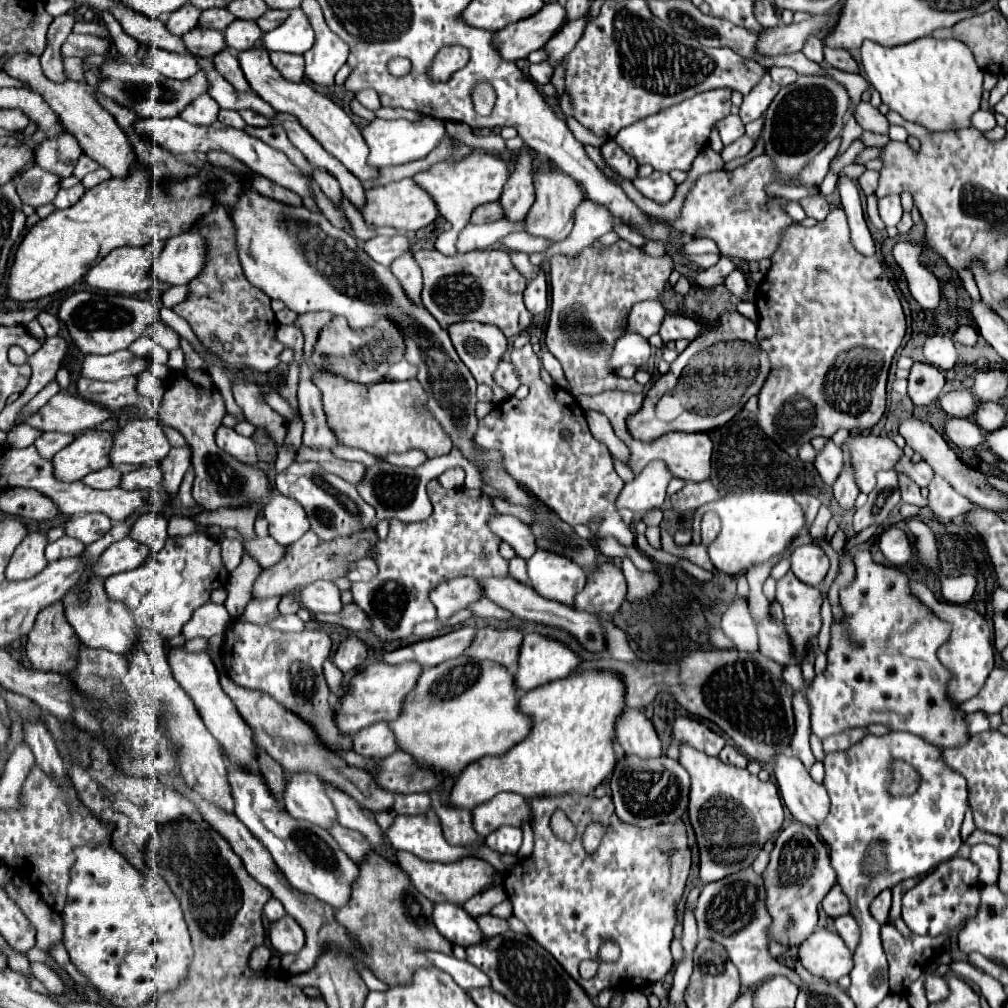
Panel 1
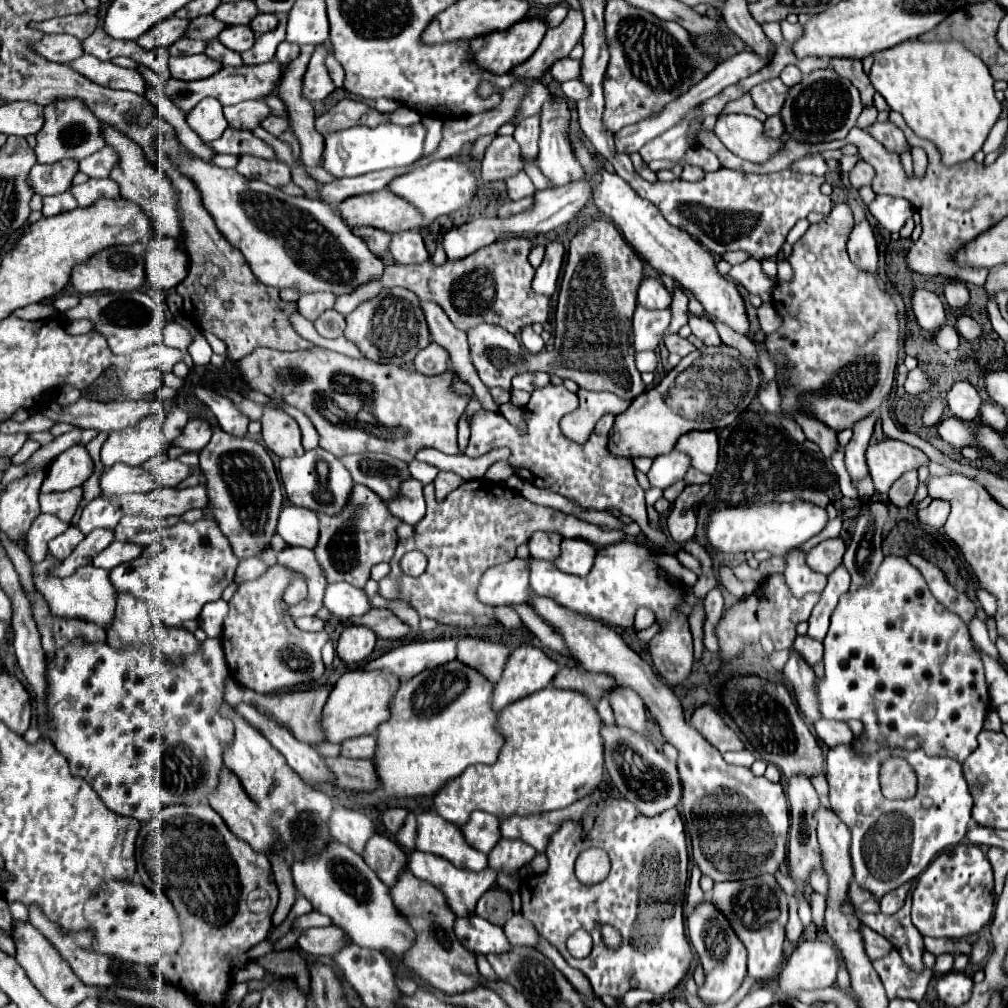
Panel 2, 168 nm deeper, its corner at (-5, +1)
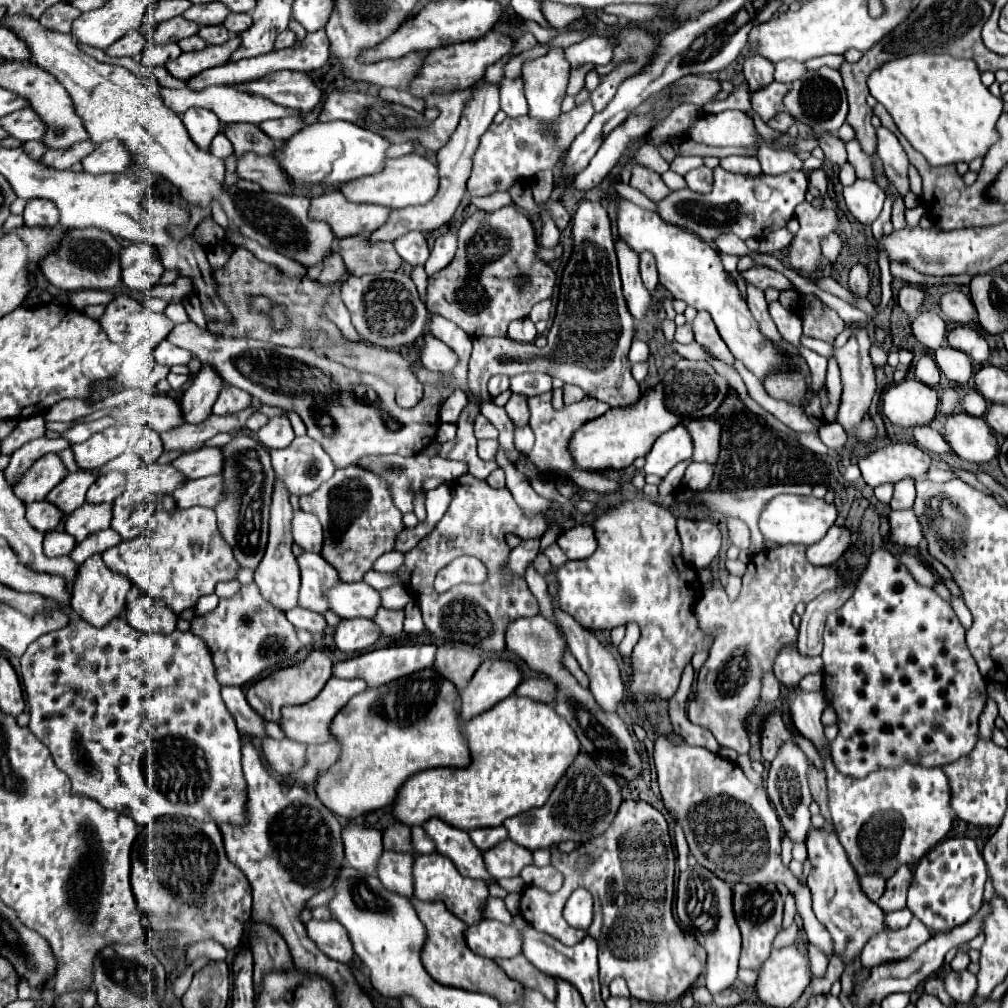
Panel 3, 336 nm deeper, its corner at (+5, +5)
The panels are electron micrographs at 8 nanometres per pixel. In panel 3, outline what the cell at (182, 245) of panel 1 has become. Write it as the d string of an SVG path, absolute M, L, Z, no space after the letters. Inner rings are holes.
M132 243L124 247L120 255L120 267L120 279L132 291L148 291L164 273L160 255L148 243Z

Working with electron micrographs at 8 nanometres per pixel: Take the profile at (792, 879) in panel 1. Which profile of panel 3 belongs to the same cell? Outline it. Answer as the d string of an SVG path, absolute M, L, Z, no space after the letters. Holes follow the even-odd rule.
M786 741L780 745L776 759L770 763L768 767L768 777L766 777L766 791L770 801L774 803L778 817L782 821L782 827L788 831L790 839L796 843L804 843L806 833L810 829L810 803L812 803L812 795L808 789L808 759L802 753L802 749L798 745L794 745L792 741Z

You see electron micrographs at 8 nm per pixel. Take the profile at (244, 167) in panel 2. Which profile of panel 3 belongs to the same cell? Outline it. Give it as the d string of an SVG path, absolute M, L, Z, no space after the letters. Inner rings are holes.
M228 123L222 127L222 131L232 141L236 155L242 155L246 151L254 151L258 155L272 155L276 149L274 141L254 123Z

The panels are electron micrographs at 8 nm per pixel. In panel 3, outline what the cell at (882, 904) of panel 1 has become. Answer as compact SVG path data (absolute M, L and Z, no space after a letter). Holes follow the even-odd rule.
M902 865L902 867L888 879L886 891L884 891L884 895L880 897L878 905L880 905L886 913L904 909L904 907L906 907L906 893L908 893L910 881L912 881L912 871L910 871L908 865Z

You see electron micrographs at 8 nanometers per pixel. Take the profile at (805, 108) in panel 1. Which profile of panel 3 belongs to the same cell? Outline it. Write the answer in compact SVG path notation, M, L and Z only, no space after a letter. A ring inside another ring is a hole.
M830 67L808 71L802 79L794 81L792 89L784 97L784 105L786 105L786 111L794 115L794 119L800 121L802 125L806 127L814 125L816 131L830 131L830 133L836 133L842 127L848 113L848 101L846 101L846 91L842 85L842 77L836 69L830 69ZM812 109L814 109L814 123L812 123Z

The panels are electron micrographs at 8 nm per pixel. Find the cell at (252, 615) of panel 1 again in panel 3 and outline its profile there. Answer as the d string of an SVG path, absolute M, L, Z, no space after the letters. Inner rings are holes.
M304 551L298 557L298 563L302 571L302 587L300 587L298 605L318 613L326 613L330 609L328 591L342 583L338 577L338 571L320 553Z

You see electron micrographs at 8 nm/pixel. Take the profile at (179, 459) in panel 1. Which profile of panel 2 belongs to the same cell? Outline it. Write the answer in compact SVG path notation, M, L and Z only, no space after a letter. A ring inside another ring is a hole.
M190 419L178 439L172 441L174 447L184 449L186 453L200 453L202 447L206 447L212 431L204 419Z

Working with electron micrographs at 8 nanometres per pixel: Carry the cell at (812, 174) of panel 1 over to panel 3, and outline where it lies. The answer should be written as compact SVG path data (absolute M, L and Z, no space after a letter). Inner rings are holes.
M722 167L714 169L714 189L710 195L698 195L690 189L682 189L682 191L672 191L666 199L662 199L658 205L660 217L672 225L678 225L690 233L696 233L700 239L712 243L720 233L734 233L738 235L742 241L752 237L752 239L764 239L770 231L774 229L782 229L786 227L786 223L794 217L794 209L804 201L808 191L808 179L804 171L788 171L782 175L734 175L724 171Z

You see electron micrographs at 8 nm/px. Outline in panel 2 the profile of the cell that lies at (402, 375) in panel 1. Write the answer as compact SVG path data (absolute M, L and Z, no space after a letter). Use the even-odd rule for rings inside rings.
M430 343L428 347L424 347L424 351L416 355L414 369L422 375L440 375L448 369L448 353L440 345Z

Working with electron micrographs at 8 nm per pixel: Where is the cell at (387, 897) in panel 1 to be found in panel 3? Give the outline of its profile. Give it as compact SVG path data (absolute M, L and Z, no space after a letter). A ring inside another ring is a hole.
M412 897L412 903L418 911L420 921L424 923L428 931L428 941L426 941L426 947L422 949L422 963L434 981L448 985L448 987L464 989L464 991L486 993L498 999L500 1005L510 1005L522 997L524 987L518 981L510 979L492 959L484 959L480 955L474 955L474 951L470 951L470 947L466 945L466 937L464 937L468 929L464 921L452 915L442 903L424 903L424 901L418 901L416 897Z

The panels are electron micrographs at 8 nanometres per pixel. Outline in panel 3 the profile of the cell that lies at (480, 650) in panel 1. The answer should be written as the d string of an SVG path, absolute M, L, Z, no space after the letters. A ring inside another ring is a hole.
M442 645L436 651L434 669L438 675L448 679L458 691L462 691L466 687L466 683L470 681L470 675L474 675L474 671L478 669L480 663L482 663L480 653L470 647L454 649L454 647Z

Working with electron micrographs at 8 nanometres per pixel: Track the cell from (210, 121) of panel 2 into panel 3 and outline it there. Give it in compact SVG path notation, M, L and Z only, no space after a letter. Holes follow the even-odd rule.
M188 109L182 121L184 121L184 127L188 129L190 139L204 151L210 147L212 139L220 133L218 117L206 109Z

